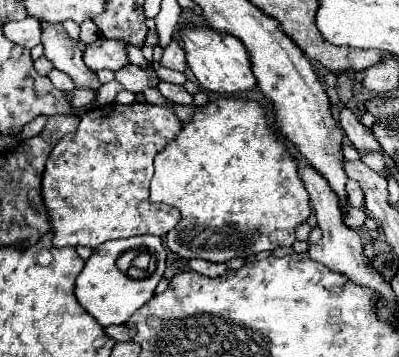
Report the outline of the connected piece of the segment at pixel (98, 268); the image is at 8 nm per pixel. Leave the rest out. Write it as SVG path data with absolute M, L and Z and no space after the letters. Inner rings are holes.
M140 235L140 237L128 237L128 239L116 239L110 243L102 243L102 247L96 247L92 257L86 261L82 273L76 279L76 297L78 303L102 325L122 325L130 319L130 315L134 311L138 311L142 305L146 305L150 301L150 297L154 295L154 289L158 285L158 281L164 275L164 267L166 267L166 249L162 245L162 239L156 235ZM128 249L138 249L144 253L156 253L156 269L152 271L150 277L144 279L134 279L122 271L118 271L116 267L116 259L128 251Z

